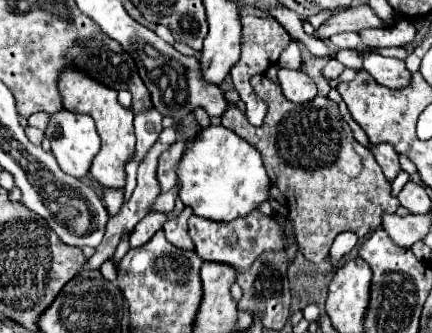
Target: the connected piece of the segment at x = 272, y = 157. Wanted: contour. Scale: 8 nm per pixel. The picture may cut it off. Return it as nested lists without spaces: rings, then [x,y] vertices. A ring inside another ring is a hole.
[[[254,75],[250,83],[252,83],[256,95],[268,103],[268,115],[264,119],[264,125],[258,129],[252,127],[246,121],[244,113],[238,111],[236,107],[226,109],[226,113],[222,117],[222,125],[232,129],[236,135],[244,137],[252,147],[256,147],[260,151],[272,185],[278,185],[280,191],[286,195],[290,221],[296,231],[296,241],[300,245],[300,253],[308,261],[320,263],[322,259],[328,257],[330,247],[338,233],[352,231],[360,239],[364,239],[364,237],[368,237],[368,233],[376,231],[376,227],[382,225],[382,213],[394,213],[400,203],[398,203],[398,199],[394,199],[390,195],[390,185],[388,185],[380,165],[372,157],[372,153],[352,139],[350,127],[338,115],[338,105],[334,101],[330,101],[328,97],[314,97],[308,103],[294,105],[292,101],[288,101],[282,95],[280,87],[276,83],[272,83],[266,75]]]

